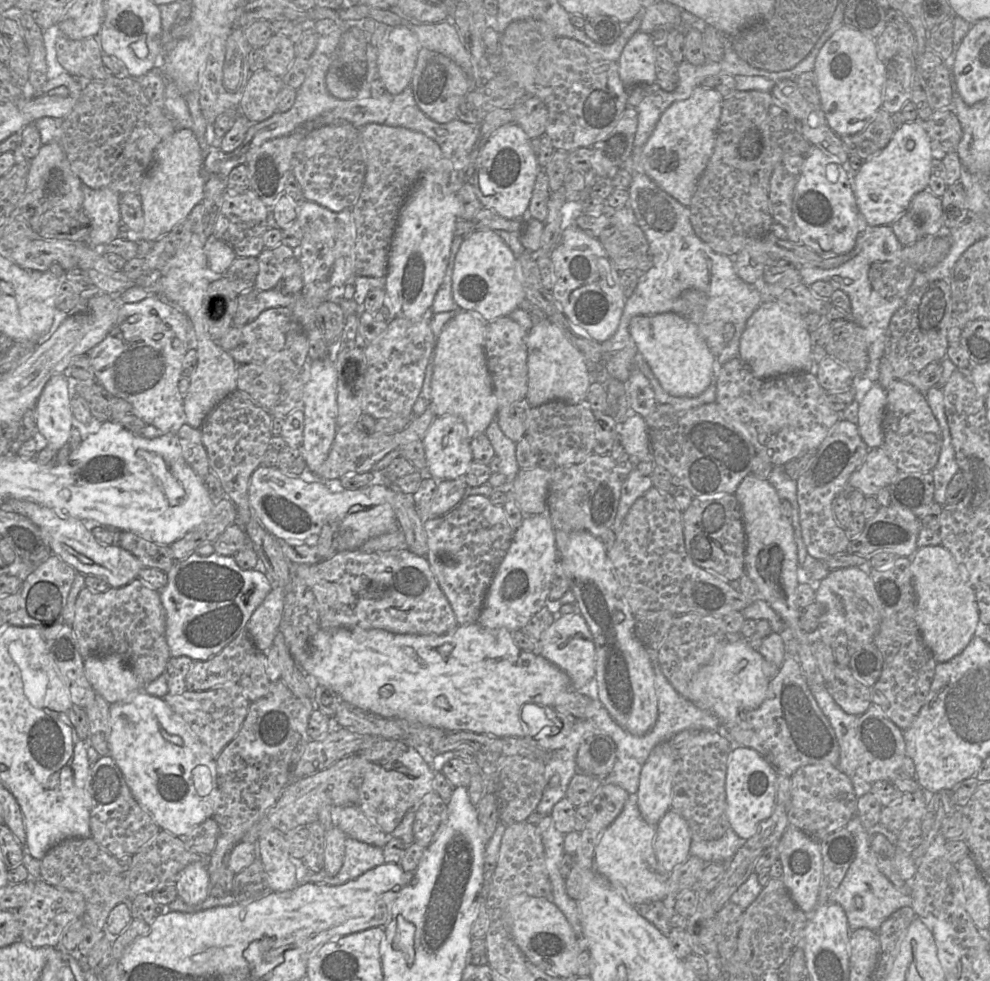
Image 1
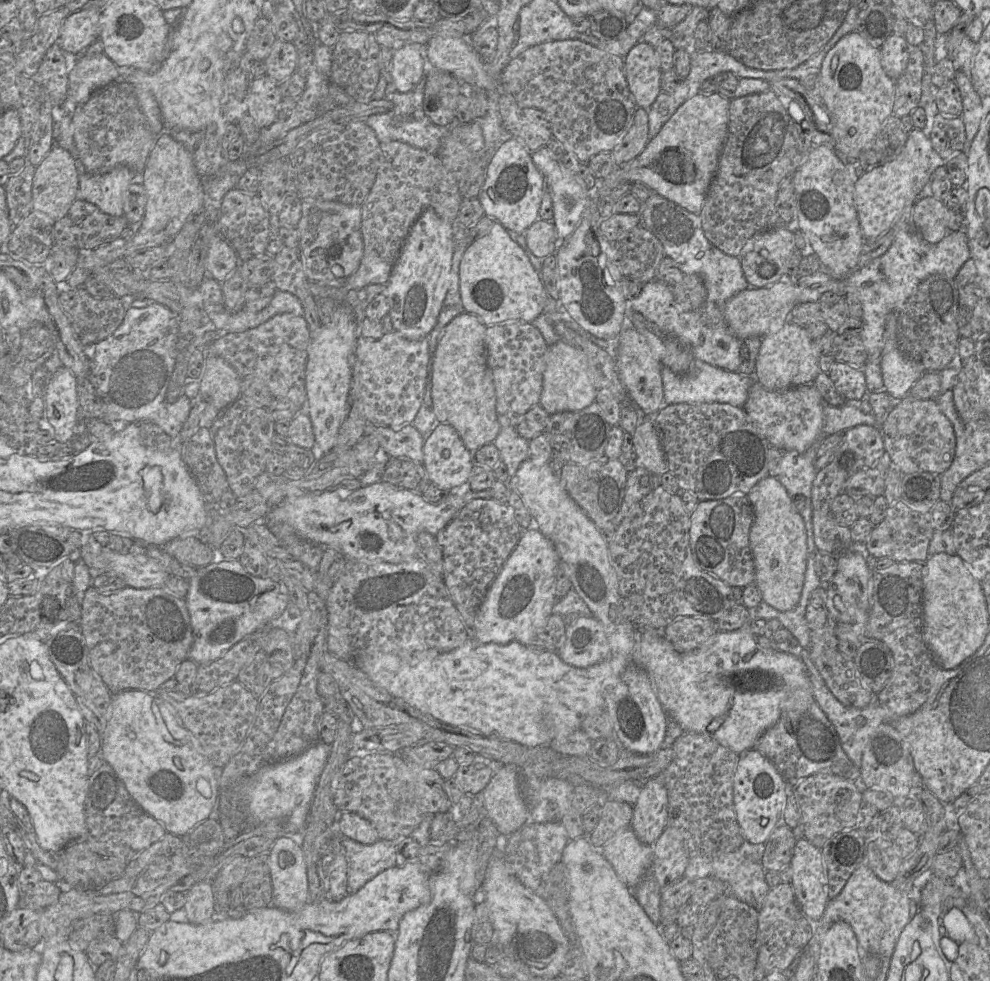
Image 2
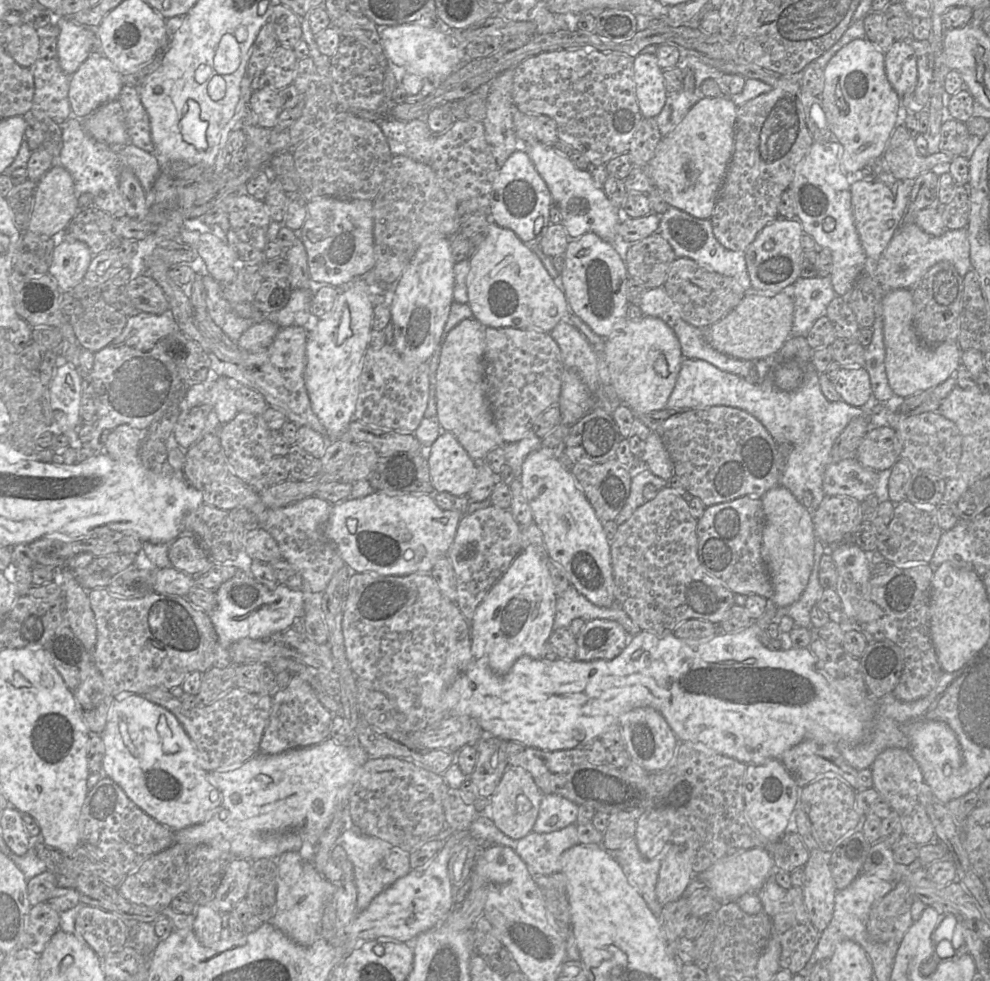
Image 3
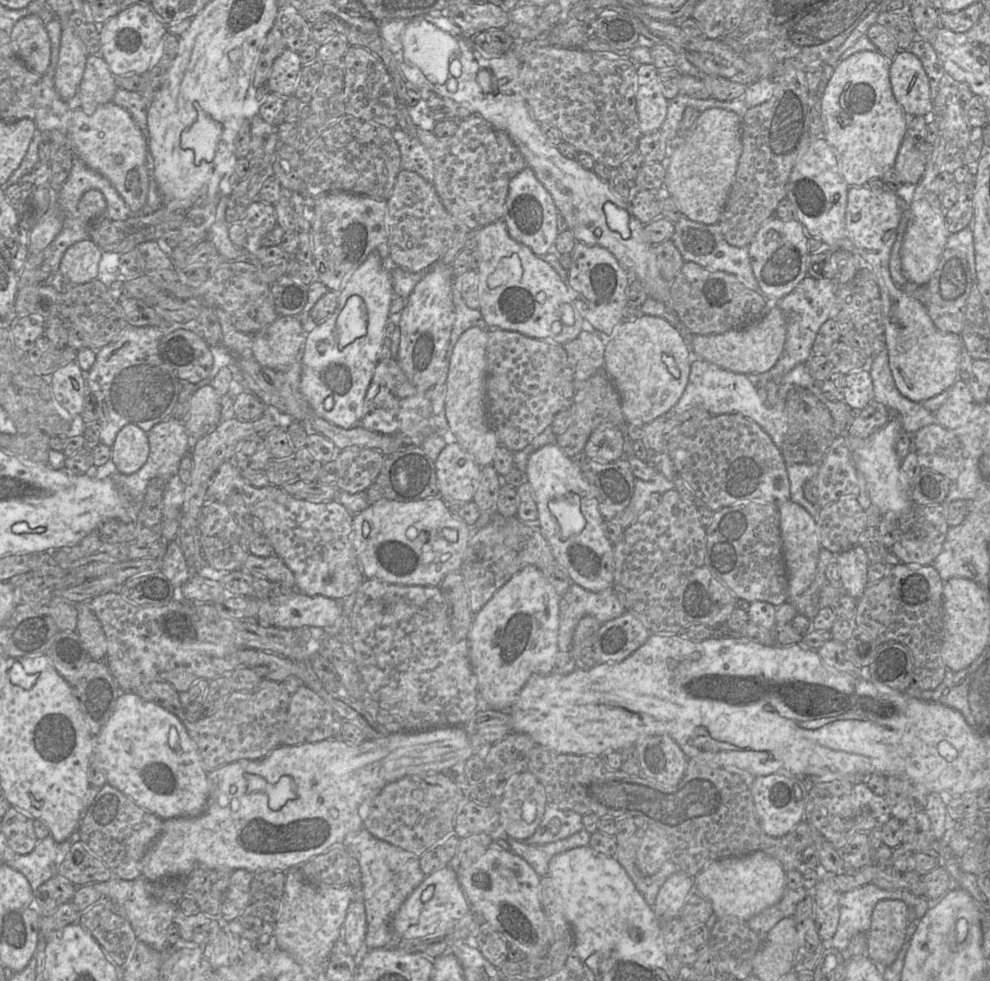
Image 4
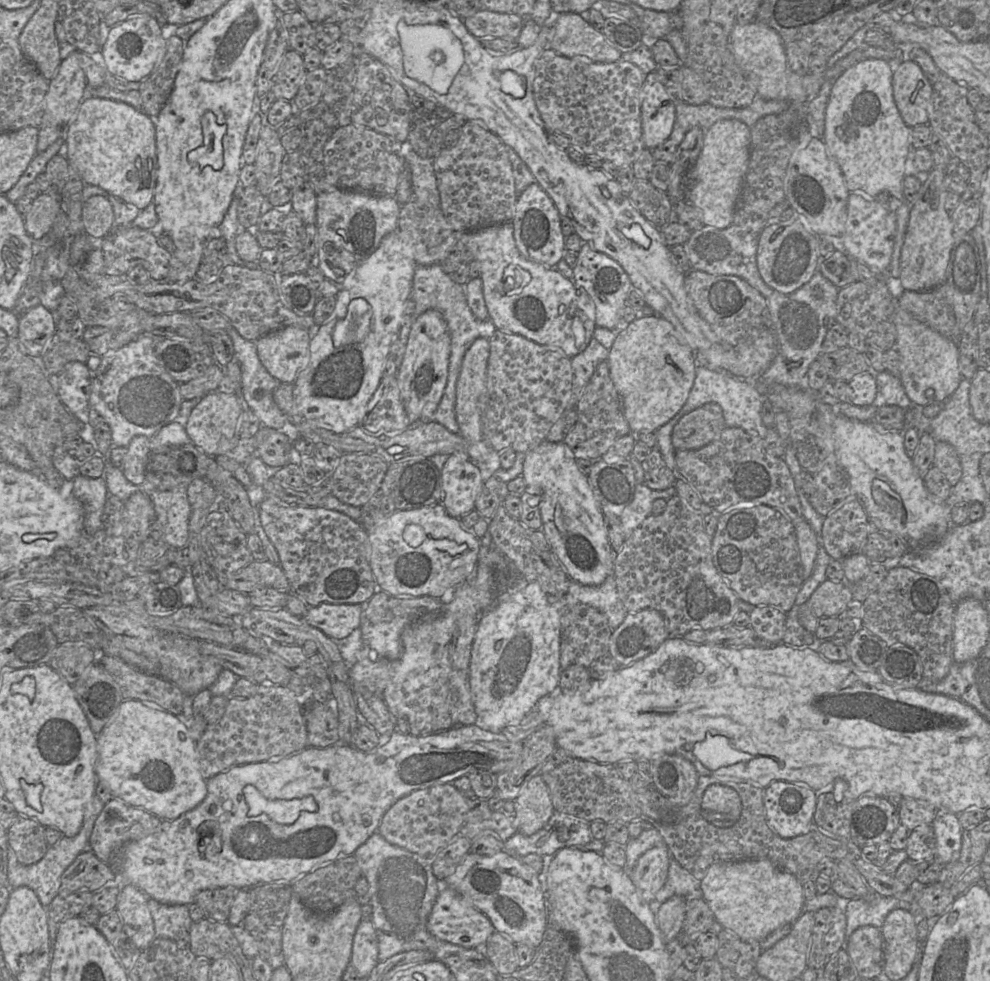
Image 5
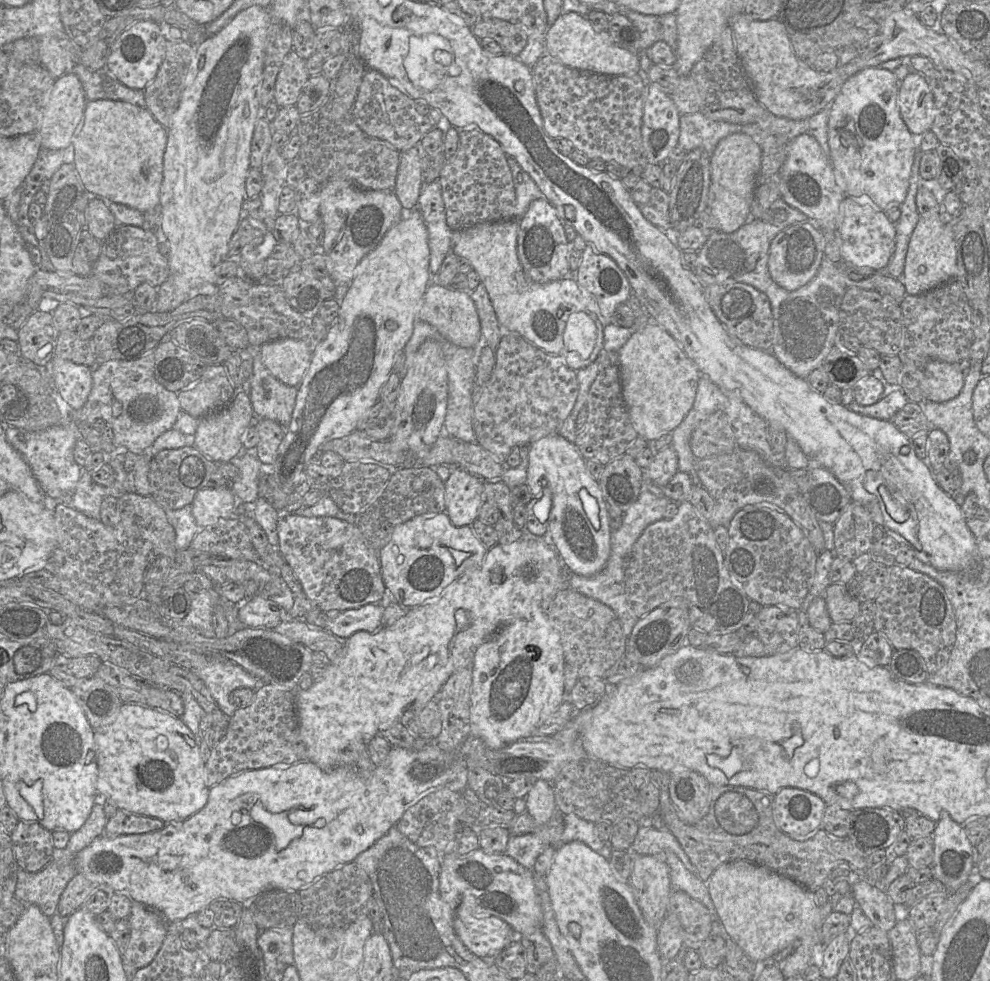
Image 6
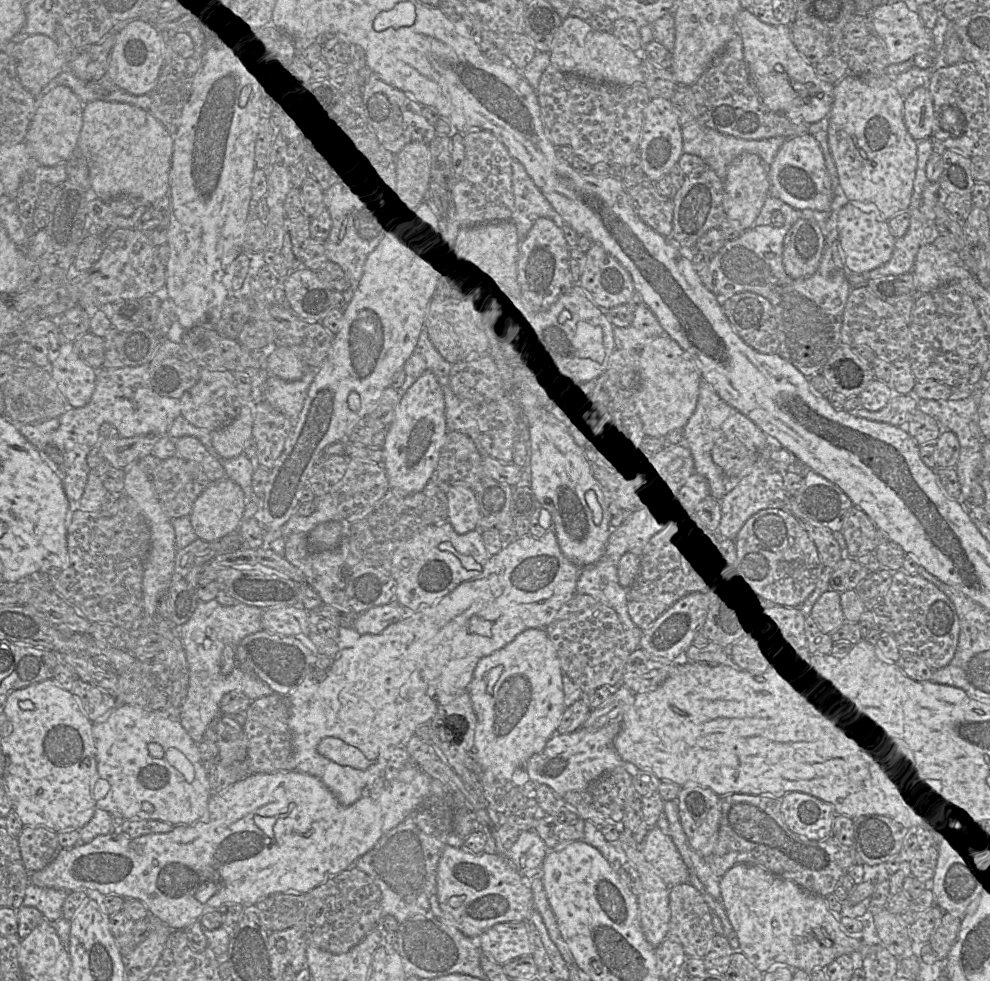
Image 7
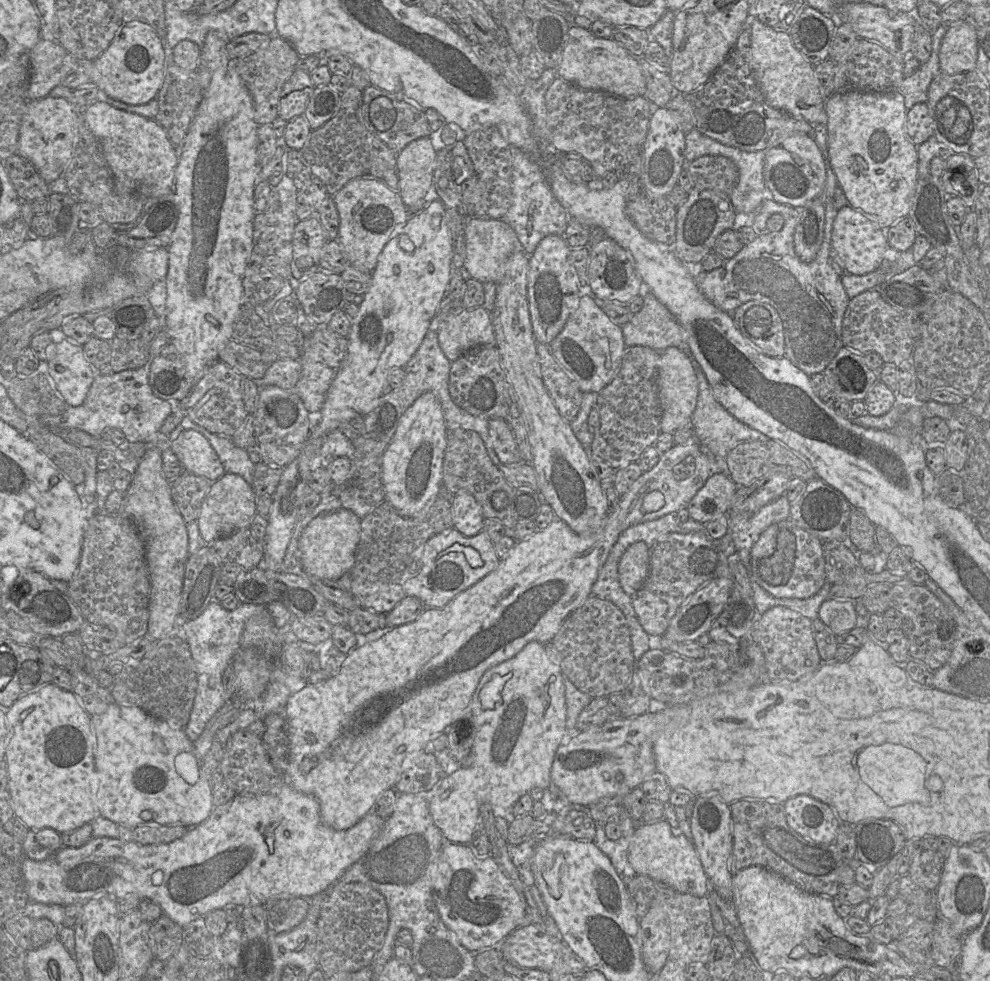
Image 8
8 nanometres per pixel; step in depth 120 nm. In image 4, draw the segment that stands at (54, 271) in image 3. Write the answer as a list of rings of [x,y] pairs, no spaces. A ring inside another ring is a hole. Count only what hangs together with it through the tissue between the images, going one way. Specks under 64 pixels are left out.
[[[90,239],[71,245],[59,264],[64,284],[85,284],[99,277],[101,251]]]

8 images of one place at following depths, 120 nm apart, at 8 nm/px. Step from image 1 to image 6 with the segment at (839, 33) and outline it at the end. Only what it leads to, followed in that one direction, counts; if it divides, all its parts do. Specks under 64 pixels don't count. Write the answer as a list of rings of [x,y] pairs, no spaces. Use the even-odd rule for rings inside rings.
[[[867,67],[851,76],[830,104],[828,119],[828,144],[832,167],[844,178],[846,196],[868,195],[885,210],[889,205],[901,207],[904,202],[914,159],[913,134],[904,123],[898,107],[900,82],[893,71],[880,67]]]

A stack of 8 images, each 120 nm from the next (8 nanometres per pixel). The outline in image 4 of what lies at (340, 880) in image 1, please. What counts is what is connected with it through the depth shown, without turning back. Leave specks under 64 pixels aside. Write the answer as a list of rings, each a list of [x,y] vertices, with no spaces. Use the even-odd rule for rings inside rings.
[[[364,828],[355,834],[345,848],[357,860],[361,872],[367,947],[396,947],[400,939],[391,927],[391,920],[406,898],[425,878],[419,866],[419,857],[373,837]]]

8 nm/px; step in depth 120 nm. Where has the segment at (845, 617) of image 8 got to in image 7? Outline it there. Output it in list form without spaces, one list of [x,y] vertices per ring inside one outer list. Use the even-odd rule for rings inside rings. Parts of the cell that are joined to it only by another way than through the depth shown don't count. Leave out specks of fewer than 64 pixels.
[[[828,590],[824,592],[813,605],[809,614],[823,633],[830,635],[838,629],[845,620],[840,605],[840,593]]]

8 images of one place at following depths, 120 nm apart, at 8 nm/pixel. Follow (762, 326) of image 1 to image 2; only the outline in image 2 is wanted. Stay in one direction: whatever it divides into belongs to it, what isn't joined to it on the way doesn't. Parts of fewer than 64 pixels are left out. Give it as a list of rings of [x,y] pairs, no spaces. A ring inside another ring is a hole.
[[[787,321],[776,333],[762,337],[756,360],[755,379],[767,390],[781,391],[814,383],[820,372],[813,354],[812,340],[804,326]]]

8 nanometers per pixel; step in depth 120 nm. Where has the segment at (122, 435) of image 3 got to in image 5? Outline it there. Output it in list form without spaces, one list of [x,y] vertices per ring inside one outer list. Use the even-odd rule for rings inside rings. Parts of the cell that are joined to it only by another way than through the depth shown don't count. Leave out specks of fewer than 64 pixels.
[[[144,435],[134,436],[126,449],[121,470],[127,480],[139,485],[145,481],[146,464],[151,453],[150,438]]]

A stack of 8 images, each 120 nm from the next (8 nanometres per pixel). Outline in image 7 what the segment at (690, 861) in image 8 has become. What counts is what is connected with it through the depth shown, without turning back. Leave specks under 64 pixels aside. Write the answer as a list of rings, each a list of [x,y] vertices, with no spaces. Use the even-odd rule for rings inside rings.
[[[656,825],[650,827],[641,847],[645,859],[652,865],[655,872],[668,886],[688,882],[689,868],[685,864],[670,835],[663,833]]]

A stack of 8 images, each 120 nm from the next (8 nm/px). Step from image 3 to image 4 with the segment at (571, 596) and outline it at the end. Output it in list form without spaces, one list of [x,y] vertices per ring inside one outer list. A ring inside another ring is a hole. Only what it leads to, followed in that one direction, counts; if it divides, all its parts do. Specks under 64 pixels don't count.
[[[572,583],[560,597],[558,650],[570,652],[574,630],[582,617],[593,616],[602,624],[625,611],[612,586],[600,592],[591,592]]]

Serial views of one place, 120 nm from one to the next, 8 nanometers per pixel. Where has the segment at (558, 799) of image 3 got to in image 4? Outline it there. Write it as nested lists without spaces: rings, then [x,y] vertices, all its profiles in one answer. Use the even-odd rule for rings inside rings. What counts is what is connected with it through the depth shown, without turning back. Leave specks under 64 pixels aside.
[[[547,803],[540,825],[524,842],[544,845],[567,838],[583,829],[582,816],[572,810],[558,809]]]

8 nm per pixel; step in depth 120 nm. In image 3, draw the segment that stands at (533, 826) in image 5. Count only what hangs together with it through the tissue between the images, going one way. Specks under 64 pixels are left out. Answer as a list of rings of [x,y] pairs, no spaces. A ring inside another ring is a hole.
[[[509,766],[489,797],[491,820],[507,837],[514,840],[521,839],[533,830],[542,796],[543,794],[527,771],[520,767]]]

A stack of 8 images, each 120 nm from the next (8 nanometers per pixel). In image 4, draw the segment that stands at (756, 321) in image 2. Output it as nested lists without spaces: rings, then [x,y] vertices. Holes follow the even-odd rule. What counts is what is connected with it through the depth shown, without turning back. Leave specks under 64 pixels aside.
[[[776,303],[769,304],[764,315],[756,322],[722,334],[694,335],[693,359],[703,359],[725,370],[744,375],[760,374],[775,366],[786,339],[786,322]]]

